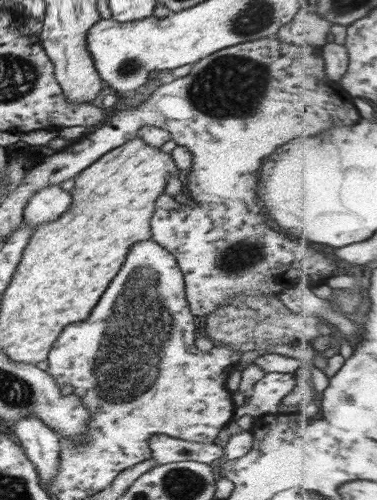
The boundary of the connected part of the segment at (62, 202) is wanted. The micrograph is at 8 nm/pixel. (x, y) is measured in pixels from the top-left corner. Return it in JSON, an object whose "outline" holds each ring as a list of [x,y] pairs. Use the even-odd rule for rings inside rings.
{"outline":[[[58,184],[42,187],[29,196],[22,211],[22,223],[34,229],[46,221],[53,221],[69,209],[71,202],[70,193]]]}

